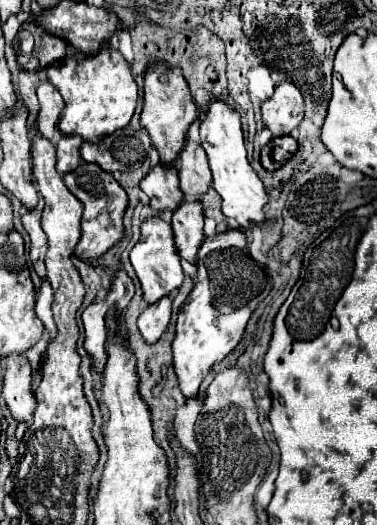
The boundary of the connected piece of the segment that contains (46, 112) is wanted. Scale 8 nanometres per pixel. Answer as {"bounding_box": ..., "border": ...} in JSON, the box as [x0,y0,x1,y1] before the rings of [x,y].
{"bounding_box":[36,82,64,142],"border":[[[40,82],[38,86],[38,100],[40,100],[40,114],[38,114],[38,120],[36,120],[36,126],[38,126],[38,132],[54,142],[54,132],[56,132],[56,124],[58,124],[58,118],[60,118],[60,112],[64,108],[64,102],[62,102],[62,96],[58,94],[58,90],[48,82]]]}

